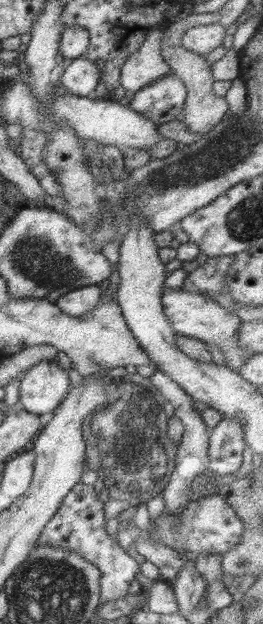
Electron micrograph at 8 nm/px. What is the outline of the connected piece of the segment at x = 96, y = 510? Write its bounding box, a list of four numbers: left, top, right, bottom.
[35,482,138,602]

